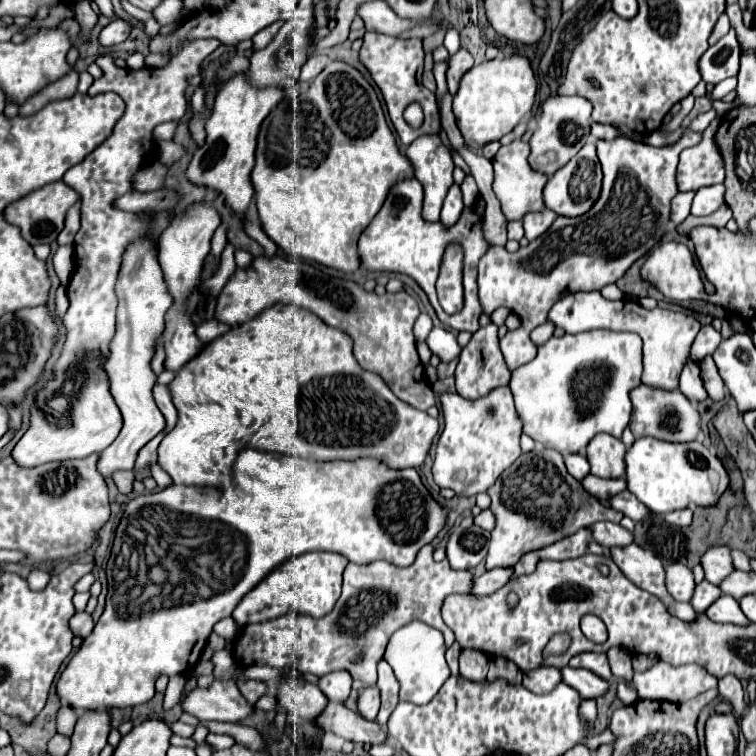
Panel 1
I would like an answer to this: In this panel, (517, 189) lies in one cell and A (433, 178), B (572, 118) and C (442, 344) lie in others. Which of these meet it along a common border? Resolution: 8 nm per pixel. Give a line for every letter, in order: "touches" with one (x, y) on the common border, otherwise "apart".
A: apart
B: touches (532, 166)
C: apart

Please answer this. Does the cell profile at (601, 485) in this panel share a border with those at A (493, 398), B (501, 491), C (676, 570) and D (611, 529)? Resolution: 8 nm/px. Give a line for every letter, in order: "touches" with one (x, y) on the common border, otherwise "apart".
A: apart
B: touches (591, 493)
C: apart
D: apart

